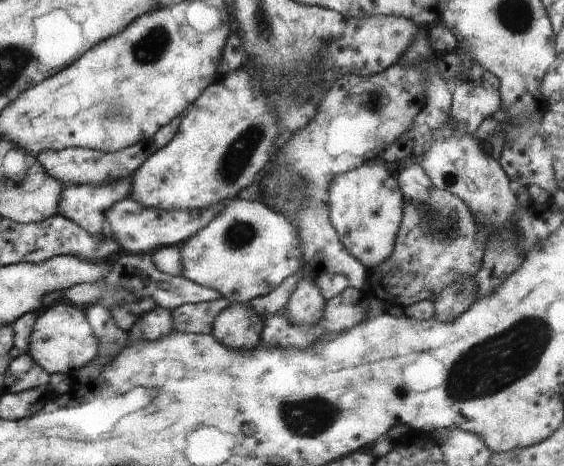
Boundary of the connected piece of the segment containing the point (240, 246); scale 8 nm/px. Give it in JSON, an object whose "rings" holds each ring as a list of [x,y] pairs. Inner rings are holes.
{"rings":[[[233,198],[204,229],[180,248],[182,276],[218,291],[231,303],[249,303],[267,295],[295,274],[303,254],[298,231],[291,221],[265,201]]]}

